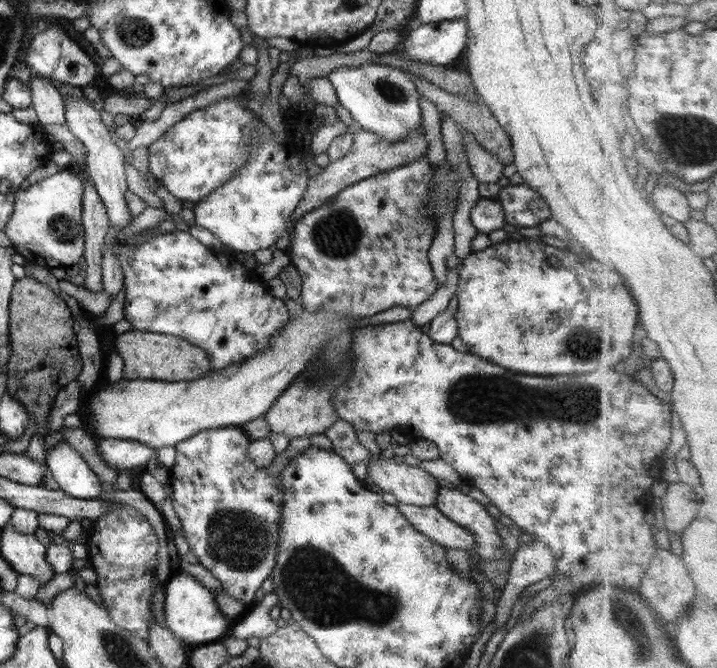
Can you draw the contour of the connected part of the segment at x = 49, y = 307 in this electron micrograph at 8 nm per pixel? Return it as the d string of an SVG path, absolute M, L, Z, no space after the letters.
M27 276L14 283L9 302L11 357L7 366L7 393L33 414L38 434L50 432L47 428L50 407L58 392L76 380L83 365L74 323L66 302L47 285Z

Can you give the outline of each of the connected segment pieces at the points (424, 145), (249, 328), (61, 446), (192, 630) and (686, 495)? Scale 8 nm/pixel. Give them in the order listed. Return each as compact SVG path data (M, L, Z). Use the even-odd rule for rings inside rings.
M423 126L419 129L414 129L407 137L397 141L383 139L381 136L376 135L375 132L362 128L358 128L354 133L351 149L340 160L329 162L326 168L322 168L318 175L308 181L306 193L302 197L302 203L290 215L288 225L286 225L286 238L288 240L292 240L292 236L294 236L294 228L296 228L294 224L296 224L298 218L302 218L304 214L308 214L314 208L320 208L324 202L328 201L328 198L336 196L344 188L348 188L351 184L356 184L358 181L377 175L379 172L386 172L391 168L410 164L418 160L421 156L427 156L428 141L424 137Z
M176 230L175 232L159 232L150 236L148 240L143 240L141 243L136 243L131 245L130 241L116 243L114 248L114 255L120 263L120 269L122 269L123 274L123 286L124 286L124 320L129 322L133 330L143 331L143 332L156 332L160 335L178 336L183 340L194 344L206 351L211 362L211 370L222 370L227 366L232 366L233 364L241 363L244 360L248 360L252 356L256 356L263 348L266 348L274 339L274 335L288 323L290 314L288 313L288 308L284 299L276 298L267 287L267 283L260 279L258 274L253 271L248 271L246 268L237 261L234 253L217 251L212 249L200 241L193 238L189 232L181 232Z
M60 441L54 448L48 450L46 455L47 471L51 474L52 480L58 482L59 487L68 496L77 499L92 500L98 499L99 494L106 490L101 480L86 464L83 456L66 441Z
M176 571L164 583L163 593L166 628L169 628L189 650L225 638L233 621L219 609L215 594L197 578L186 571Z
M680 480L669 485L667 495L662 499L663 510L666 516L666 528L669 532L674 531L679 535L684 534L700 514L701 496L699 492L691 484Z

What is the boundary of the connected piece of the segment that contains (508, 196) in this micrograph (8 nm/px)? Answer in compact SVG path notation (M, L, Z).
M511 185L501 188L495 199L502 206L505 223L516 228L540 227L551 219L546 202L528 185Z

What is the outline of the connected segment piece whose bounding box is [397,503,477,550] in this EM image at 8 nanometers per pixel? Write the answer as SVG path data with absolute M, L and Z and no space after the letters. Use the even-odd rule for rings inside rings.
M398 503L400 512L422 534L431 538L434 542L446 548L458 548L458 550L470 550L475 548L475 536L463 526L450 520L442 514L435 505L418 507L410 504Z

